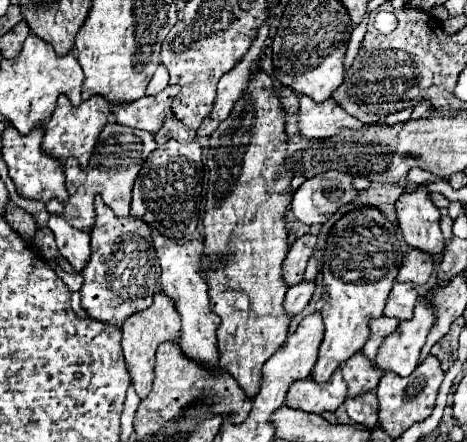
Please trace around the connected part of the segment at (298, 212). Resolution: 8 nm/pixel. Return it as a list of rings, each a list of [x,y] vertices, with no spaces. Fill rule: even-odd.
[[[328,170],[308,178],[292,198],[292,214],[312,226],[330,220],[338,208],[358,200],[358,190],[352,186],[352,174]]]

